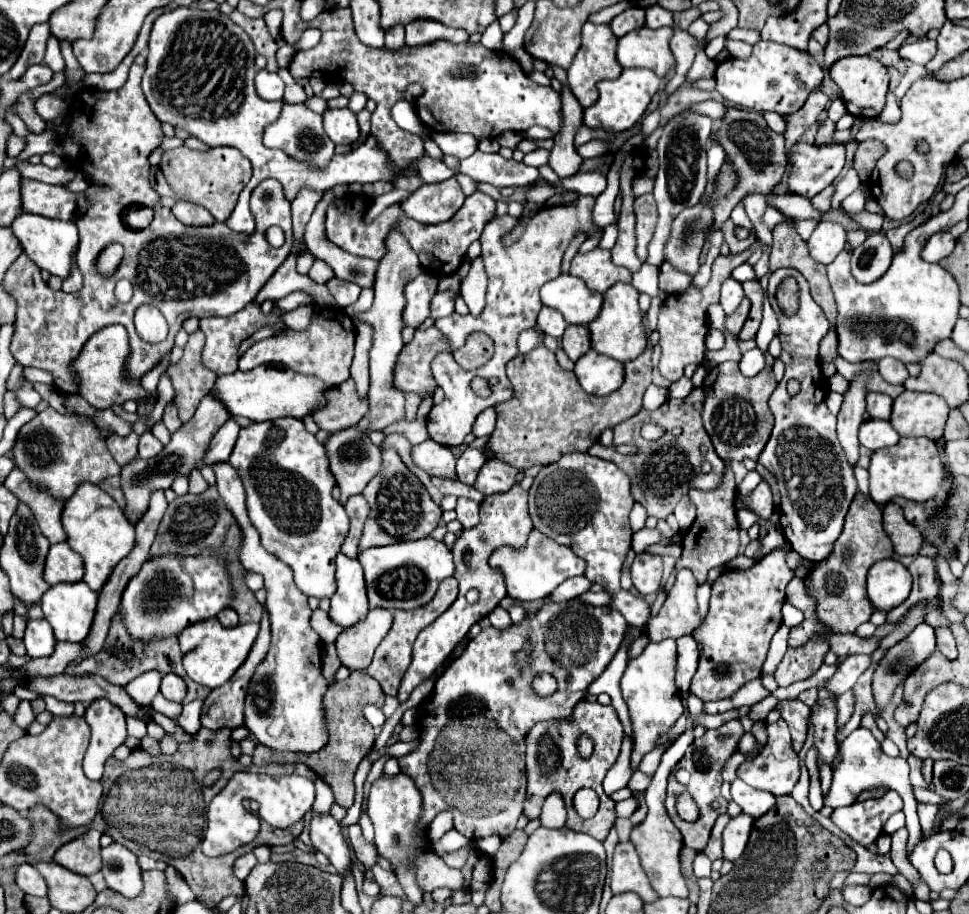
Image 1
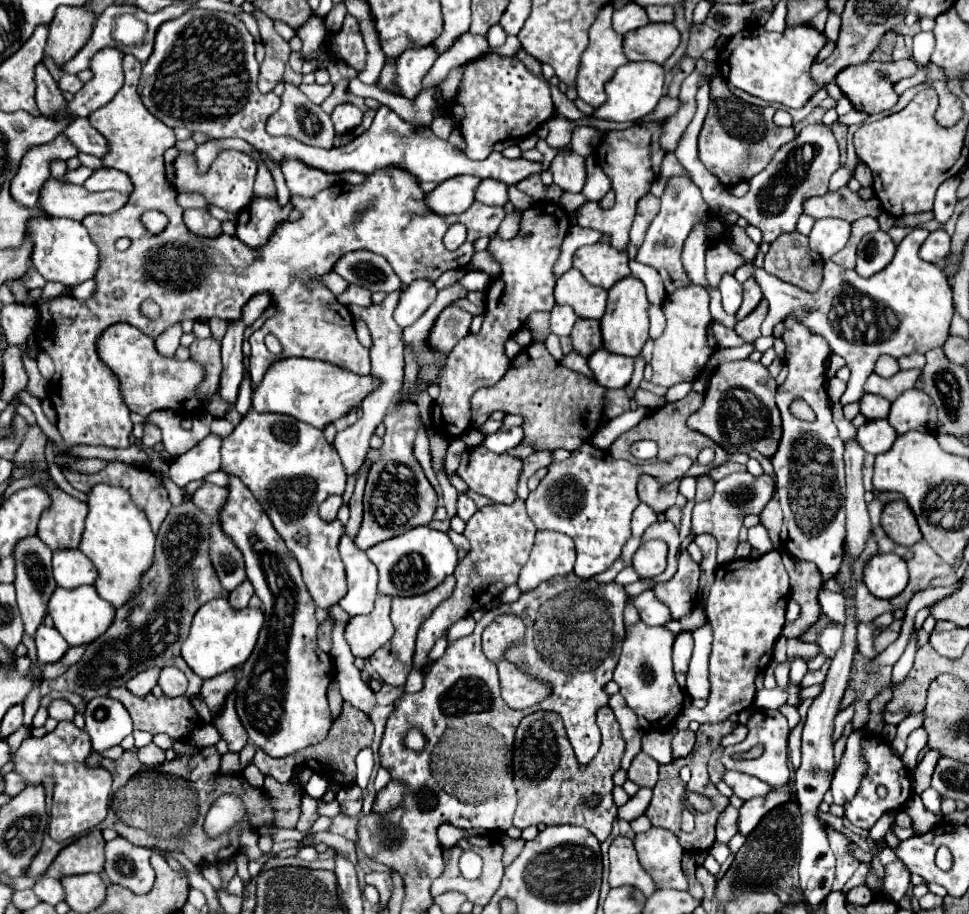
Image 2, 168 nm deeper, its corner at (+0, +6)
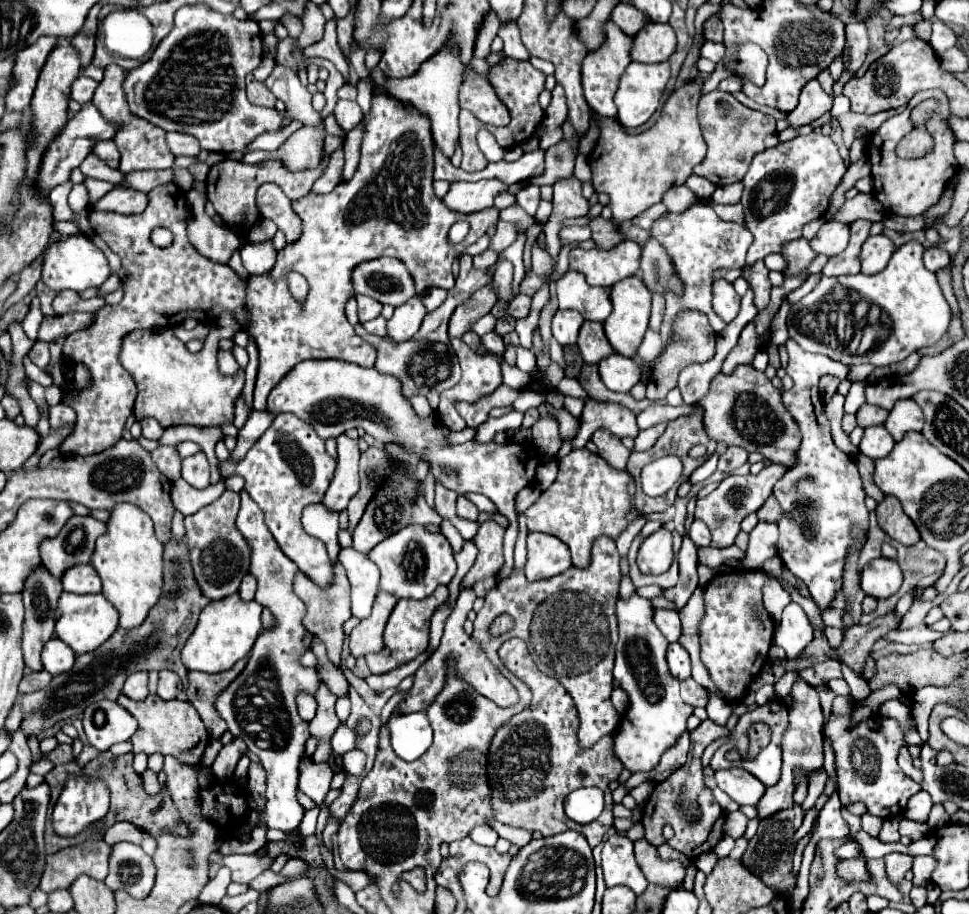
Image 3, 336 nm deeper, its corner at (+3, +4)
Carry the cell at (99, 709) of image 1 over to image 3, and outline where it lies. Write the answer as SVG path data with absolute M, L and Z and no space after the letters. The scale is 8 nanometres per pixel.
M97 701L91 703L83 713L83 727L87 739L99 751L107 751L111 745L129 741L137 731L135 717L119 707L115 701Z

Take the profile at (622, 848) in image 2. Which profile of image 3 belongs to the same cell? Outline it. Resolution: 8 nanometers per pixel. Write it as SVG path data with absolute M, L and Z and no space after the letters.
M611 835L603 845L603 875L607 887L625 885L631 887L635 895L645 893L649 885L635 863L633 843L621 835Z

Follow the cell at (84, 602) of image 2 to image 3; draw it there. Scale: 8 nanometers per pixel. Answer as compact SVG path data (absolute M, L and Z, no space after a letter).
M61 593L57 611L59 611L59 617L57 617L57 623L55 623L55 633L77 655L97 649L101 643L105 643L113 635L113 631L119 625L117 611L113 609L113 605L109 605L109 601L105 601L105 597L101 593L95 593L95 595Z

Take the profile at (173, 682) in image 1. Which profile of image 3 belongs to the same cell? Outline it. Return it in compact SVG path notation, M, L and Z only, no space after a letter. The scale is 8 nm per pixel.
M159 671L159 687L157 687L157 695L161 699L175 699L181 693L183 685L177 673L171 671Z

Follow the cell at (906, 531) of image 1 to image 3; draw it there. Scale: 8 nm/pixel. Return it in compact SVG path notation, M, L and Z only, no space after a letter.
M885 497L883 503L877 505L877 521L879 527L895 541L903 545L913 545L919 541L919 531L913 521L905 515L901 503L895 497Z

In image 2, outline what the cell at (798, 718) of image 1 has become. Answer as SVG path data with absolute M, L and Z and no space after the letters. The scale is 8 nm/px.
M802 723L796 729L792 729L792 733L790 733L790 751L792 751L794 769L800 767L800 735L802 735Z

